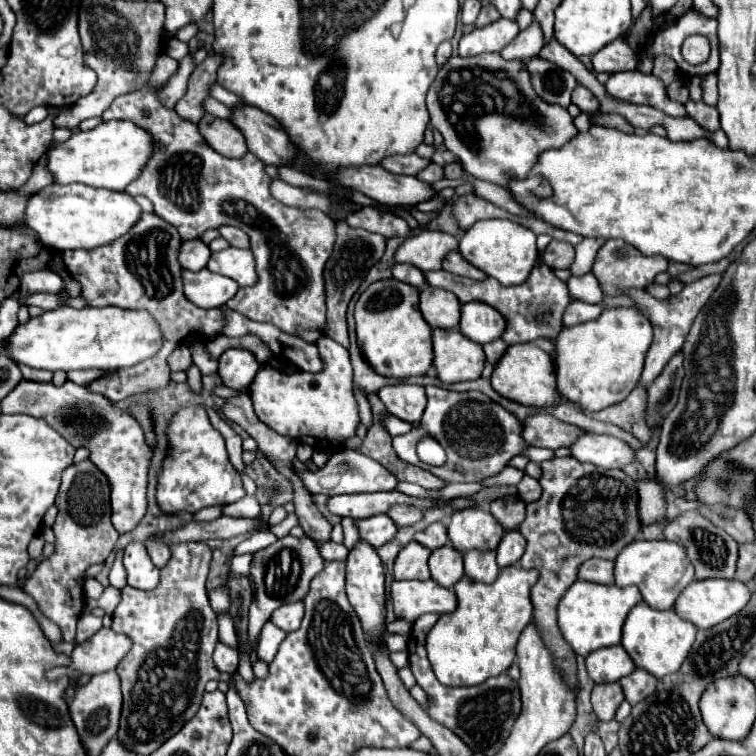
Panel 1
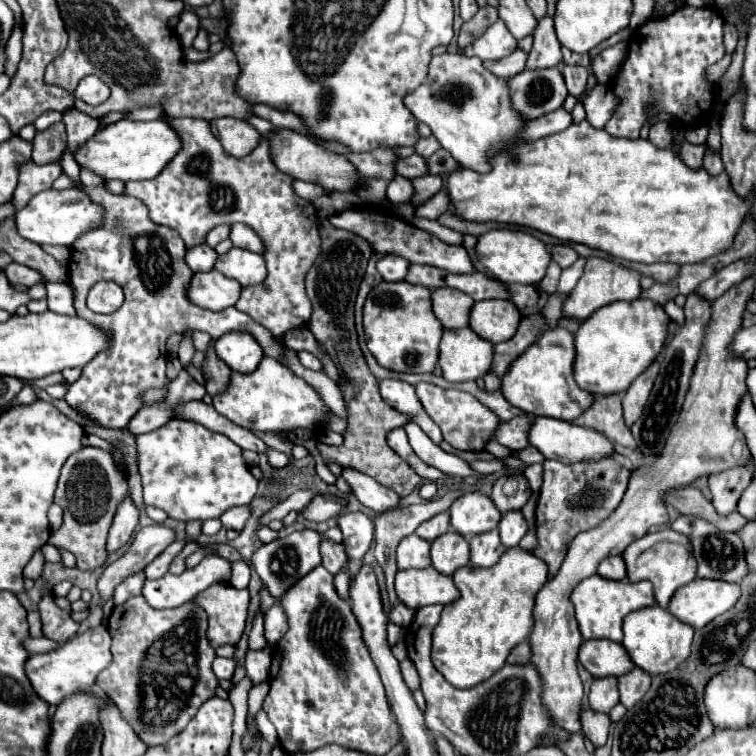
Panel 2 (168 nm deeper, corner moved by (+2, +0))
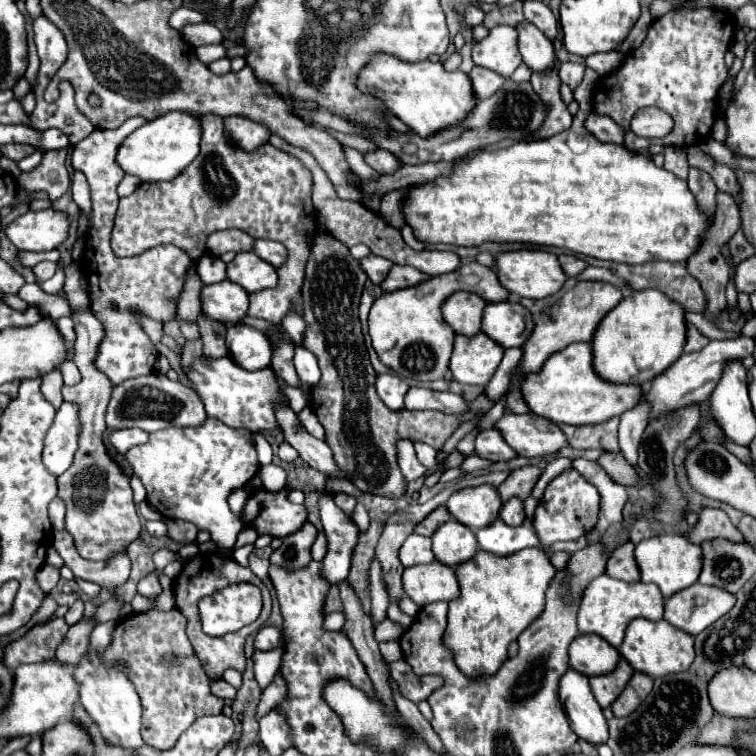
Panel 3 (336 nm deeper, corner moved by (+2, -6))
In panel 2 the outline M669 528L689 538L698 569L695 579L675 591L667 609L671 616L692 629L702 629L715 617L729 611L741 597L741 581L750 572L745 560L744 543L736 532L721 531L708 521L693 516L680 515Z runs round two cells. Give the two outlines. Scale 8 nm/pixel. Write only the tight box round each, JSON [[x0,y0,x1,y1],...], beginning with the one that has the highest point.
[[669,515,750,584],[667,577,741,629]]

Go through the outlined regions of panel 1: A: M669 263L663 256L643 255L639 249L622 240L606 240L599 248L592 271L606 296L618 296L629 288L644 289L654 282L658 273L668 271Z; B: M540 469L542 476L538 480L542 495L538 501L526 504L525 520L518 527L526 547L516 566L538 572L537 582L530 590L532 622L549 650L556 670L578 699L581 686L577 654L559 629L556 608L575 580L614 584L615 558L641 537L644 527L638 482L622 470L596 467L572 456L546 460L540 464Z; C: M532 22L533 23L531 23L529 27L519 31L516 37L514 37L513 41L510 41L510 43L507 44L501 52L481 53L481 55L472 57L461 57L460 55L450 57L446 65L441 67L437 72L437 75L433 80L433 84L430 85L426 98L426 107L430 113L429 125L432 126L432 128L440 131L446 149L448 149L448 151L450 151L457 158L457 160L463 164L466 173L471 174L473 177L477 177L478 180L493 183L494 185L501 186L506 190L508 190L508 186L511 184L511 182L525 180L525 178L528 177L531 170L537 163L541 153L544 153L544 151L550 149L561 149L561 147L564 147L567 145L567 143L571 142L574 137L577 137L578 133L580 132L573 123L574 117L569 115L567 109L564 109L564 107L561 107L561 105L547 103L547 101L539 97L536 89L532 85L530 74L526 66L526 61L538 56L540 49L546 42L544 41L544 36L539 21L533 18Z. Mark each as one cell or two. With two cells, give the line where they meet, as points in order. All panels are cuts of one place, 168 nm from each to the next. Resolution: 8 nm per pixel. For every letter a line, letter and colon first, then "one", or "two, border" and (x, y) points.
A: one
B: two, border (613, 560), (598, 557), (588, 558), (578, 568), (576, 573), (577, 579)
C: two, border (500, 52), (505, 58), (517, 58), (525, 62)

